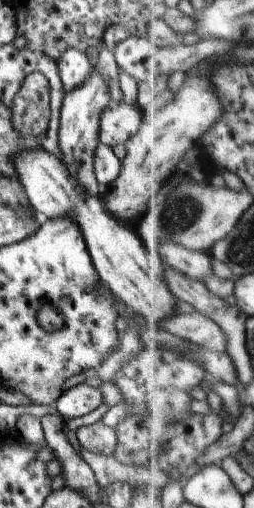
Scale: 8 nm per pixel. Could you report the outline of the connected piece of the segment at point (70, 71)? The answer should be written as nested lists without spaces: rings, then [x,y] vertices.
[[[68,49],[58,61],[59,73],[61,73],[61,83],[63,93],[67,95],[75,87],[83,85],[89,75],[93,73],[93,62],[87,58],[87,54],[79,49]]]

